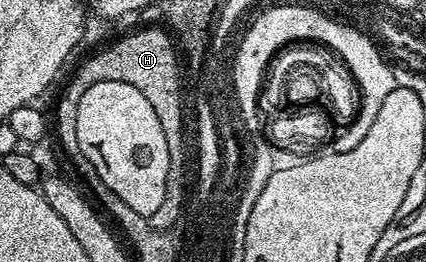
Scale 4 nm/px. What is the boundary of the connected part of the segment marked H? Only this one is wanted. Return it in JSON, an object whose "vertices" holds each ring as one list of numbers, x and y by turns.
{"vertices":[[147,25,140,31,131,31,128,35,120,37,116,43,100,49,96,55,91,55,75,71,75,76,67,83,59,104,55,107,53,115,53,131,59,134,59,143,63,151,73,157,79,155,77,145,77,105,81,105,81,97,85,97,85,89,89,85,97,85,97,81,125,81,125,85,133,85,145,96,145,101,154,104,162,120,167,140,170,140,171,158,173,162,173,175,170,178,170,194,164,203,163,210,156,216,160,225,171,222,175,217,174,211,178,206,180,192,180,140,179,140,179,103,178,87,176,87,175,58,172,58,172,49,168,46,167,39,159,34,153,25]]}

